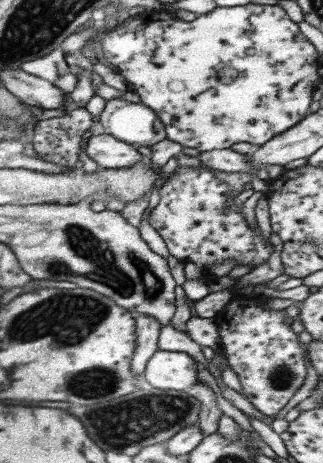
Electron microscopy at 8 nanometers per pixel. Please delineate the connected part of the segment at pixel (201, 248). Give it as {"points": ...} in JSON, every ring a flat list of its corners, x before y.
{"points":[[200,163,198,167,181,167,169,174,168,179,158,190,159,202,149,212,148,223,161,236,170,255,179,262,194,263,205,273,217,261,233,259,236,265,261,265,267,261,273,246,263,239,259,229,251,229,241,214,241,192,230,191,227,184,215,179,211,169]]}

